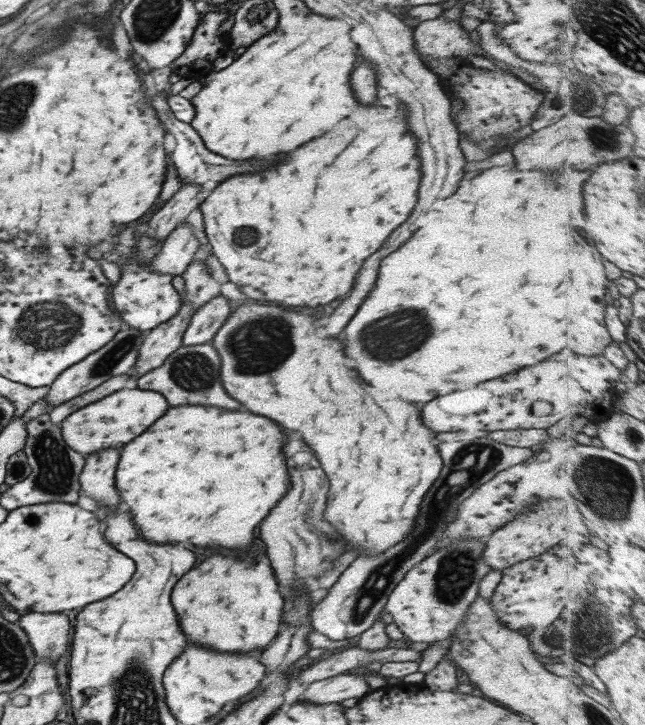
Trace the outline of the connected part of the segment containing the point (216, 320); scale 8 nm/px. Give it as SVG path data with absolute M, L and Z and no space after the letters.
M222 294L215 296L191 316L191 321L183 336L182 346L210 342L229 316L230 304L226 297Z

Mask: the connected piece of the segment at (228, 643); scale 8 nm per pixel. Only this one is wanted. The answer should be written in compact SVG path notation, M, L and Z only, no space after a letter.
M214 554L206 558L184 574L172 590L172 606L180 616L187 646L204 644L208 650L260 660L272 638L281 630L284 619L286 598L278 593L278 585L268 557L259 562L254 562L248 554Z

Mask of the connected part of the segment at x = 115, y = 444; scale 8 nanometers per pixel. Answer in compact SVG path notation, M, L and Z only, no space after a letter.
M126 386L113 392L97 402L88 404L80 411L70 414L59 427L65 443L73 451L85 457L93 452L107 448L120 449L132 438L140 436L148 426L152 426L164 412L168 410L168 402L156 391L149 391L136 386Z

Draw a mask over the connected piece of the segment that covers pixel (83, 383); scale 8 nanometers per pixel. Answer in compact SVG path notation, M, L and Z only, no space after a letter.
M124 326L124 328L114 335L114 338L108 344L99 348L96 352L92 352L84 360L66 368L50 385L51 389L47 396L45 396L48 408L54 410L56 406L68 402L68 400L71 400L75 396L80 396L83 392L96 388L110 377L124 374L134 368L141 344L148 333L148 331L142 332L141 330L137 330L137 328Z

